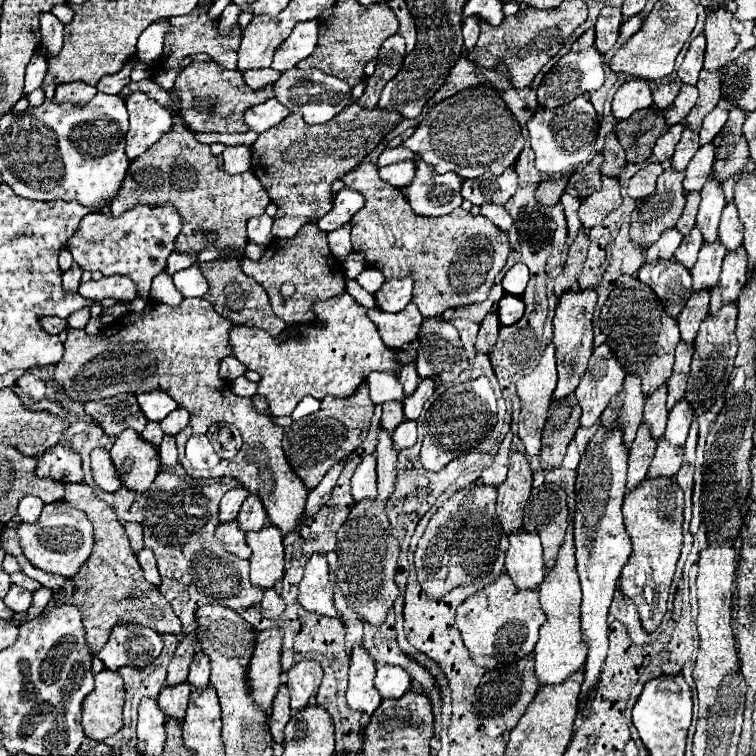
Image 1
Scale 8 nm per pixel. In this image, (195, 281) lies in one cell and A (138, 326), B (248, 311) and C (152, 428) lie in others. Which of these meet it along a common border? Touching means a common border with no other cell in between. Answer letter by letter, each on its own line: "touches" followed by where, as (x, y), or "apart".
A: touches (193, 296)
B: touches (204, 277)
C: apart

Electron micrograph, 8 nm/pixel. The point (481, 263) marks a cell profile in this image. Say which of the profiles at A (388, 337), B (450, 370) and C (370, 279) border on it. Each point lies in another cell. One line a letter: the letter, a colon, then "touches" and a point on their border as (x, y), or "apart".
A: touches (418, 308)
B: touches (432, 316)
C: touches (378, 269)

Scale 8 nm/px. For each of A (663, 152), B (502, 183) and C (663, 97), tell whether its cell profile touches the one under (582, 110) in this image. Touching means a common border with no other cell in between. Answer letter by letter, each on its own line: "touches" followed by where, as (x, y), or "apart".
A: apart
B: apart
C: apart

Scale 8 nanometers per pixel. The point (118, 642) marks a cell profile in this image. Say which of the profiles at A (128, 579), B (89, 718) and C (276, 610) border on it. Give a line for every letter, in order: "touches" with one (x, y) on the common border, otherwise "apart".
A: touches (128, 621)
B: touches (111, 669)
C: apart

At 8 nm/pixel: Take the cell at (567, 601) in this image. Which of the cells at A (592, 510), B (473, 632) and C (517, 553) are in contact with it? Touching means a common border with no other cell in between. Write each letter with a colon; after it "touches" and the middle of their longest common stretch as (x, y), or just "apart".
A: touches (578, 577)
B: touches (544, 620)
C: touches (543, 579)

